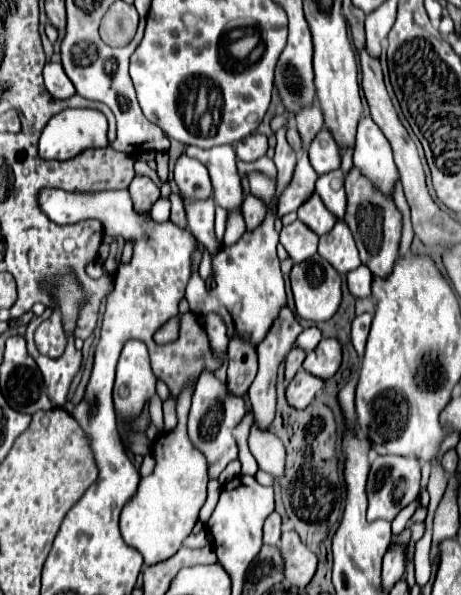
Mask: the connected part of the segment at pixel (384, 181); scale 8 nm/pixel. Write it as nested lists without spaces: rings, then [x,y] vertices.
[[[365,115],[357,127],[353,165],[359,167],[383,193],[393,193],[393,185],[399,179],[399,173],[393,163],[391,147],[369,115]]]

